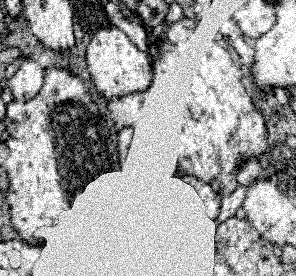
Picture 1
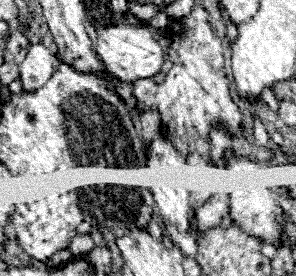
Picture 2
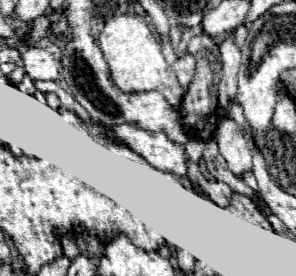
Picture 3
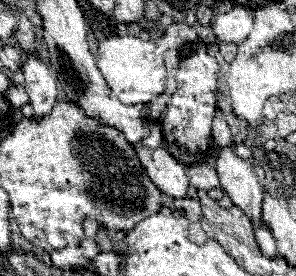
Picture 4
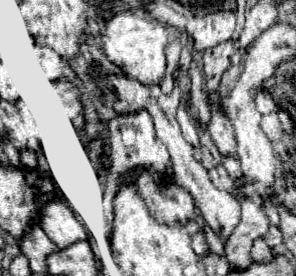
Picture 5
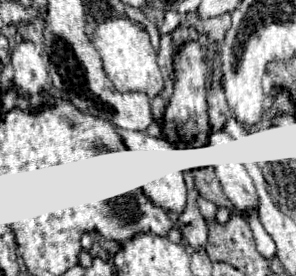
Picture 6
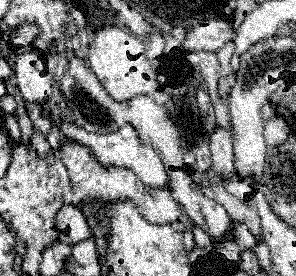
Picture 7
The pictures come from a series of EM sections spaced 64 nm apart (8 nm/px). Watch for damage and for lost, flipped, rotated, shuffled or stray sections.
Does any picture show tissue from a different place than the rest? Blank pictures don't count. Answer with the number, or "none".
none

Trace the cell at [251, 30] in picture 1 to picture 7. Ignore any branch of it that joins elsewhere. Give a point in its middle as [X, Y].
[210, 36]

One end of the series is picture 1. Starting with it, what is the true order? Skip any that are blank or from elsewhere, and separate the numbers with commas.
1, 2, 4, 6, 3, 7, 5

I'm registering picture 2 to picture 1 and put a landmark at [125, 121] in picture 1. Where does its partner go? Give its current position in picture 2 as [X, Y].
[145, 106]

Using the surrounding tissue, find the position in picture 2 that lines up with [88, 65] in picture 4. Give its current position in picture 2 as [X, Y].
[87, 48]

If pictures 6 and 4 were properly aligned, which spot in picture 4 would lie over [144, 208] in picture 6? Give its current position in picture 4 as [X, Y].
[144, 190]

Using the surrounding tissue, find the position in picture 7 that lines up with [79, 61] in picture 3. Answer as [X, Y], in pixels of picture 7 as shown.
[72, 76]

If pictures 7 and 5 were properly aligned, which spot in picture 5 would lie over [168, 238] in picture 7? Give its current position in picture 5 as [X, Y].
[176, 240]

